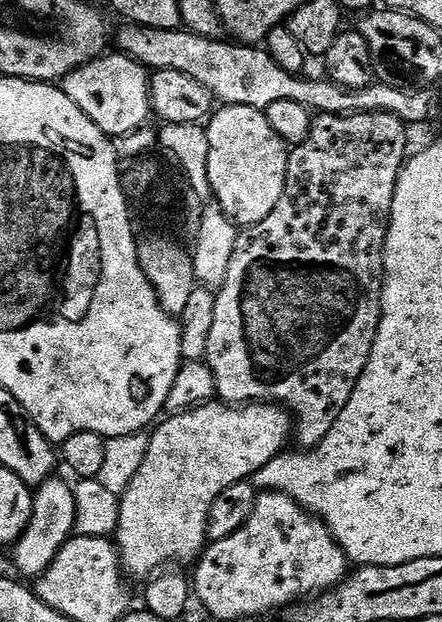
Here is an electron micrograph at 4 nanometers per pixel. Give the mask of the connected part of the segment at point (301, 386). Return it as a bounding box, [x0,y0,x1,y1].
[204,111,408,449]

